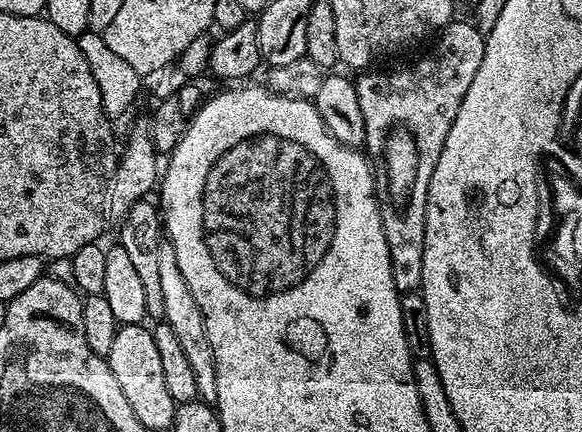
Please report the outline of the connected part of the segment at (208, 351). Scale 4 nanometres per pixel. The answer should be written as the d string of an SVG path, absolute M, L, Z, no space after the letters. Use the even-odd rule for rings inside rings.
M164 241L157 249L159 275L161 277L161 297L165 300L163 319L173 329L177 341L181 344L189 366L193 368L193 378L197 381L197 393L204 403L214 405L217 401L217 373L215 372L215 358L213 345L209 345L209 337L205 329L205 317L193 301L193 293L189 293L189 285L185 285L185 277L181 277L181 269L177 265L175 250L170 241Z

